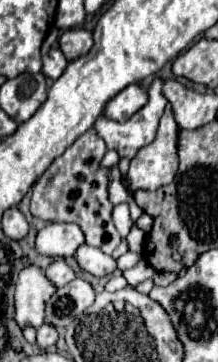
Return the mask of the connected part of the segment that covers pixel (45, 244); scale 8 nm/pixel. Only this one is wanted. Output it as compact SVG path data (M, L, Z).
M51 222L37 234L37 252L43 256L73 256L85 242L79 226L65 222Z

